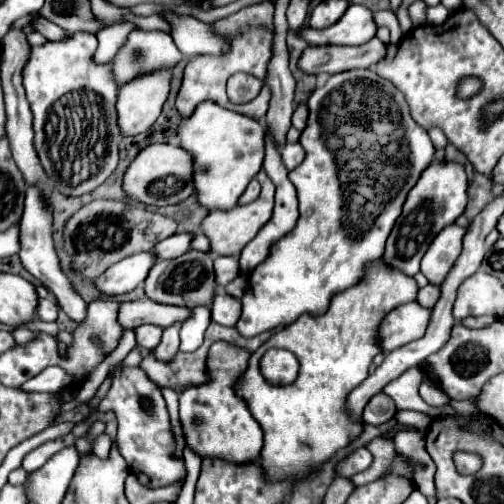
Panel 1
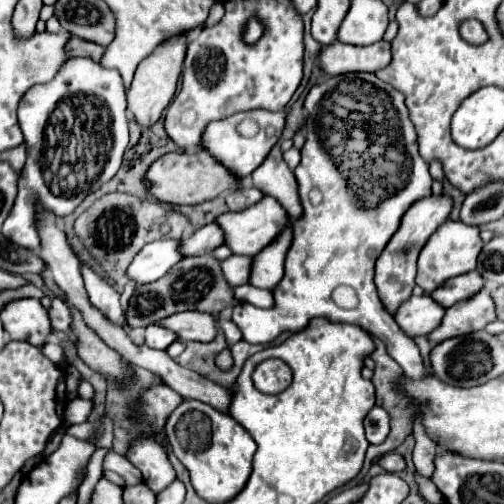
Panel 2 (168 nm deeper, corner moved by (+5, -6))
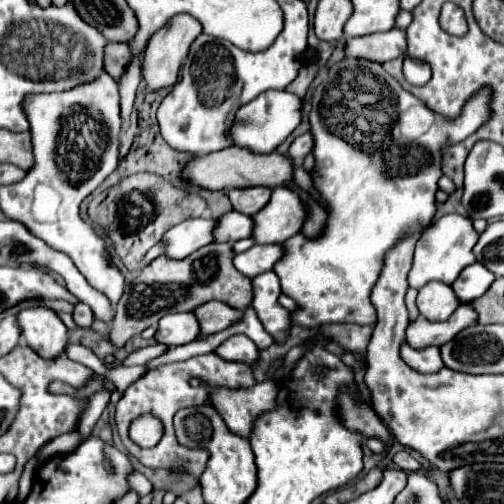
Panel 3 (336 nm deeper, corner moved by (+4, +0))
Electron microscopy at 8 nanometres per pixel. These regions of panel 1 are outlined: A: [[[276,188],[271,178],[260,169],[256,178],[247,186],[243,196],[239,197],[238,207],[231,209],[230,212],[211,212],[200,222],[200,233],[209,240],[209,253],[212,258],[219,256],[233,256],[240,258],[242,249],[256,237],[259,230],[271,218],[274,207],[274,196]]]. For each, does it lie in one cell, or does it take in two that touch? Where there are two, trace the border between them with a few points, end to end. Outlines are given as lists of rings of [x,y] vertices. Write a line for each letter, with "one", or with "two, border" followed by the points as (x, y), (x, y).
A: two, border (256, 177), (260, 187), (258, 196), (251, 202), (238, 206)

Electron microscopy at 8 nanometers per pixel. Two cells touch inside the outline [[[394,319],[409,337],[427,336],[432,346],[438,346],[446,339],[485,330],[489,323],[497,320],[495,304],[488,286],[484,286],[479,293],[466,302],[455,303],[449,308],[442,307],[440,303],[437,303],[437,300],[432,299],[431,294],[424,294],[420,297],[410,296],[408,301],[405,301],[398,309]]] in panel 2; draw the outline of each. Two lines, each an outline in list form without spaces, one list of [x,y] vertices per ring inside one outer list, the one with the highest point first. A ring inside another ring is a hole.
[[[484,286],[473,298],[446,308],[441,325],[431,331],[427,339],[432,346],[438,346],[446,339],[485,330],[489,323],[496,320],[493,298],[488,286]]]
[[[424,294],[420,297],[410,296],[398,309],[394,319],[409,337],[415,338],[427,336],[439,327],[444,314],[446,308],[432,299],[431,294]]]

